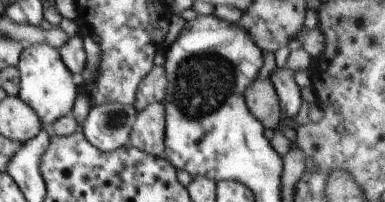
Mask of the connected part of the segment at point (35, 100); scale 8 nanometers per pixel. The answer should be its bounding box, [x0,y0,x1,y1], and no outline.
[16,43,79,132]

